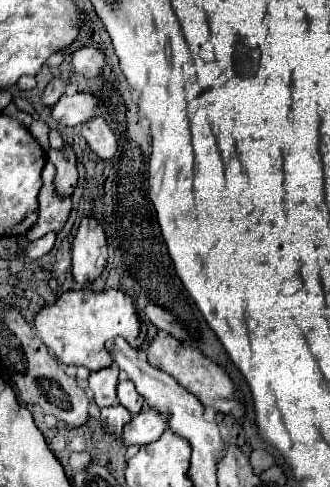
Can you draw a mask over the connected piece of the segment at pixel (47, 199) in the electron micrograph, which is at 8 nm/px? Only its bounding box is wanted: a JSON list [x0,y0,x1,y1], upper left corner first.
[27,162,71,240]

